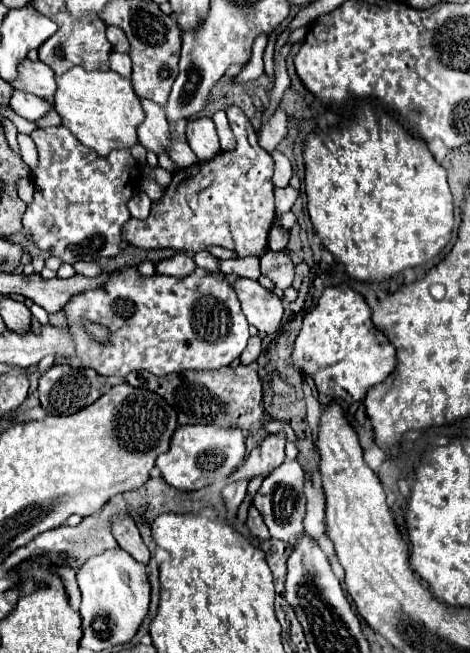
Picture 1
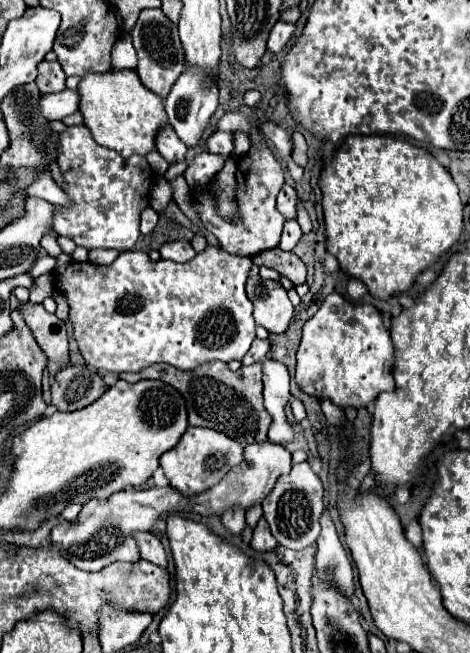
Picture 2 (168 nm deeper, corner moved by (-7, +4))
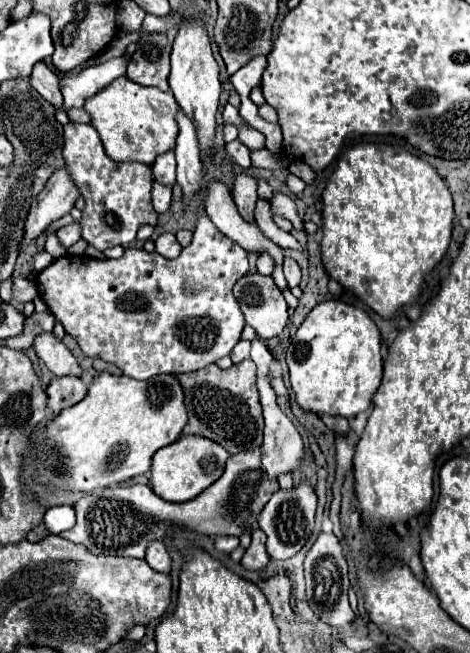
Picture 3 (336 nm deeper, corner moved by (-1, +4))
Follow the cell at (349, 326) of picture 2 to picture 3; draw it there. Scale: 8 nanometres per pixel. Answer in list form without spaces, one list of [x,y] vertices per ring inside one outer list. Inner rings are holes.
[[[338,299],[318,303],[298,327],[288,347],[286,363],[300,409],[316,415],[356,417],[370,407],[372,395],[382,381],[380,331],[368,313],[354,305]]]

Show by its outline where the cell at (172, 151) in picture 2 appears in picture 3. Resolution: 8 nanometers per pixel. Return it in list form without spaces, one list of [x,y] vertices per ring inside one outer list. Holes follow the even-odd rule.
[[[164,153],[160,155],[154,165],[152,165],[152,173],[154,173],[154,181],[166,187],[172,187],[176,183],[176,159],[174,153]]]

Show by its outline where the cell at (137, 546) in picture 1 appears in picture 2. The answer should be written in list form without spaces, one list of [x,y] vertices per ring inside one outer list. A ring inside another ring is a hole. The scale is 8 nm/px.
[[[136,531],[136,533],[132,533],[132,539],[138,543],[142,559],[146,559],[146,561],[150,561],[154,565],[166,567],[166,563],[168,563],[166,561],[166,553],[164,553],[164,547],[158,541],[158,537],[154,537],[148,531]]]

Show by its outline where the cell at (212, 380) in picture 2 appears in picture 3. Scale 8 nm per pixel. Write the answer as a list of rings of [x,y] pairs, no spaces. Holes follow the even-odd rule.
[[[246,359],[230,369],[220,369],[218,365],[210,365],[192,373],[178,375],[188,409],[188,425],[184,427],[184,435],[200,435],[206,439],[214,439],[222,445],[230,455],[240,451],[250,451],[260,447],[262,443],[262,405],[256,389],[256,365],[252,359]]]

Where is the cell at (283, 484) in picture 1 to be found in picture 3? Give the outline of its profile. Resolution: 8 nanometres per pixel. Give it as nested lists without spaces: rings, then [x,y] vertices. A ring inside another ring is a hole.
[[[302,483],[300,487],[294,487],[290,491],[276,491],[272,499],[262,509],[262,515],[258,519],[260,529],[266,533],[266,551],[270,559],[290,559],[294,557],[308,541],[312,529],[314,529],[314,513],[316,513],[316,493],[312,491],[310,483]]]

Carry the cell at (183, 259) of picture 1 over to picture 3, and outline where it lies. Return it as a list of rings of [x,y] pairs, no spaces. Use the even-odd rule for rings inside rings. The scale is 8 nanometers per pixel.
[[[164,233],[164,235],[160,235],[154,243],[156,243],[156,251],[158,251],[160,255],[168,257],[168,259],[178,257],[178,255],[180,255],[180,251],[182,251],[180,243],[176,241],[176,237],[174,237],[172,233]]]

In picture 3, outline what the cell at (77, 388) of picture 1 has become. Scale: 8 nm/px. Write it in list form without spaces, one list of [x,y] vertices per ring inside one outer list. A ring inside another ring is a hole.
[[[56,377],[50,381],[48,393],[48,407],[58,415],[62,409],[76,405],[86,397],[88,387],[78,377]]]

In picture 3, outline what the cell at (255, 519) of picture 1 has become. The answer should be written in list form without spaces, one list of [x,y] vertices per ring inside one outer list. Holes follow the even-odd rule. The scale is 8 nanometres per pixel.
[[[254,529],[254,531],[252,531],[252,545],[248,547],[248,551],[244,553],[244,557],[242,557],[242,561],[240,561],[244,569],[248,569],[248,571],[258,571],[258,569],[264,569],[264,567],[268,565],[270,557],[268,557],[268,553],[266,553],[264,543],[266,543],[264,531],[262,531],[262,529]]]

